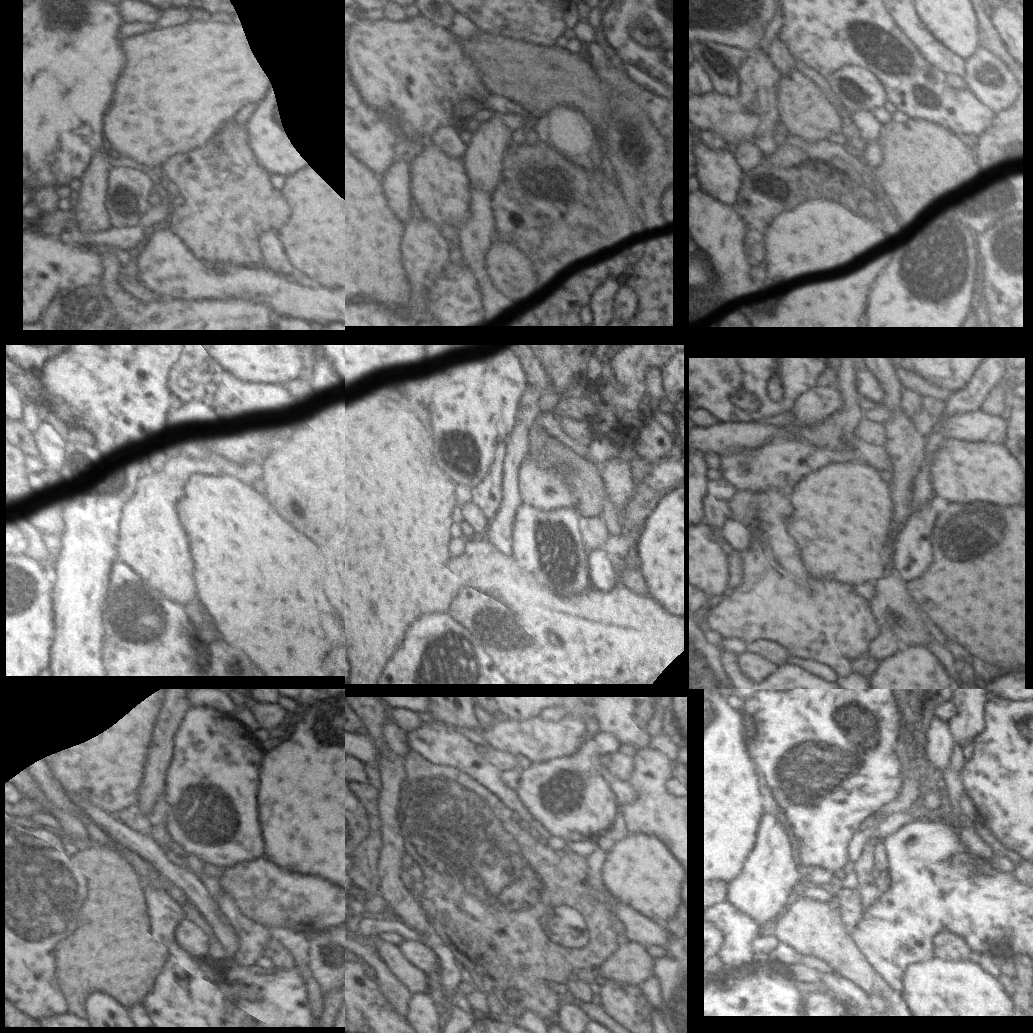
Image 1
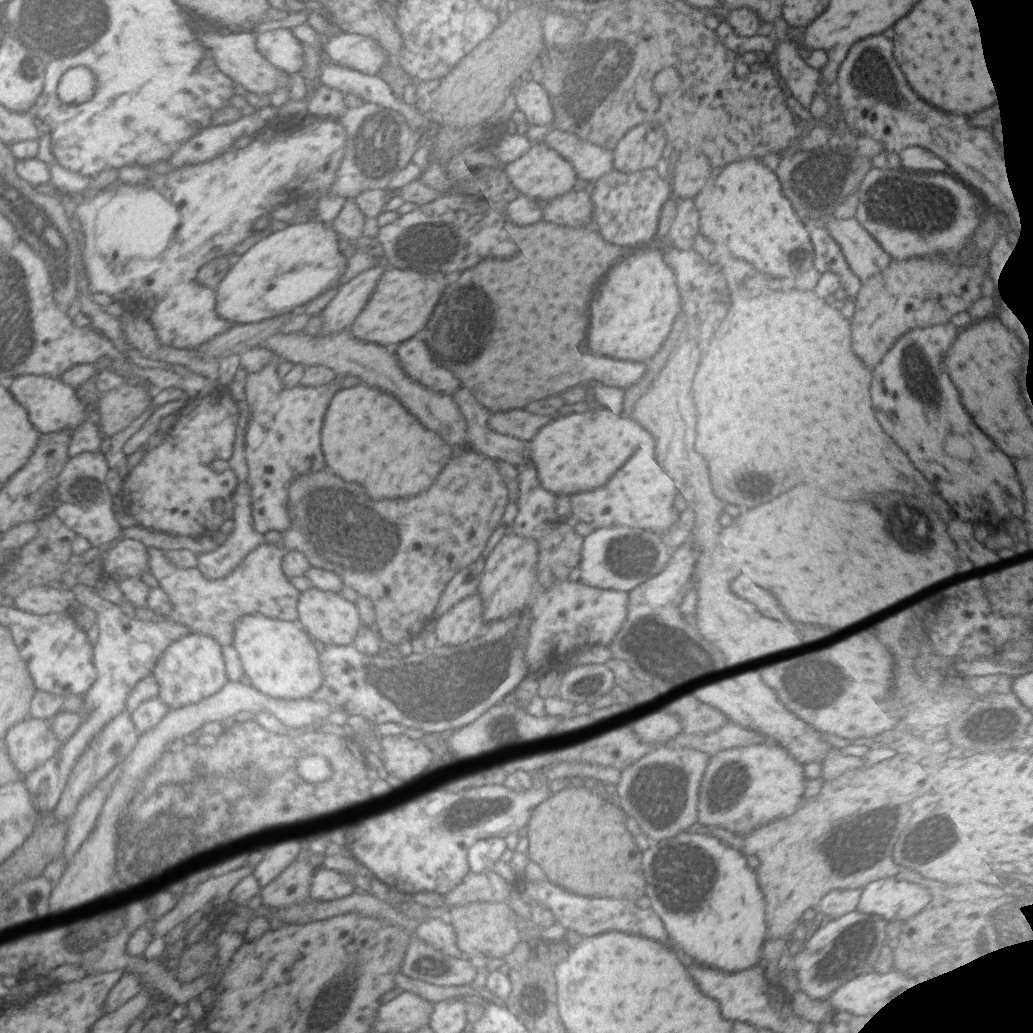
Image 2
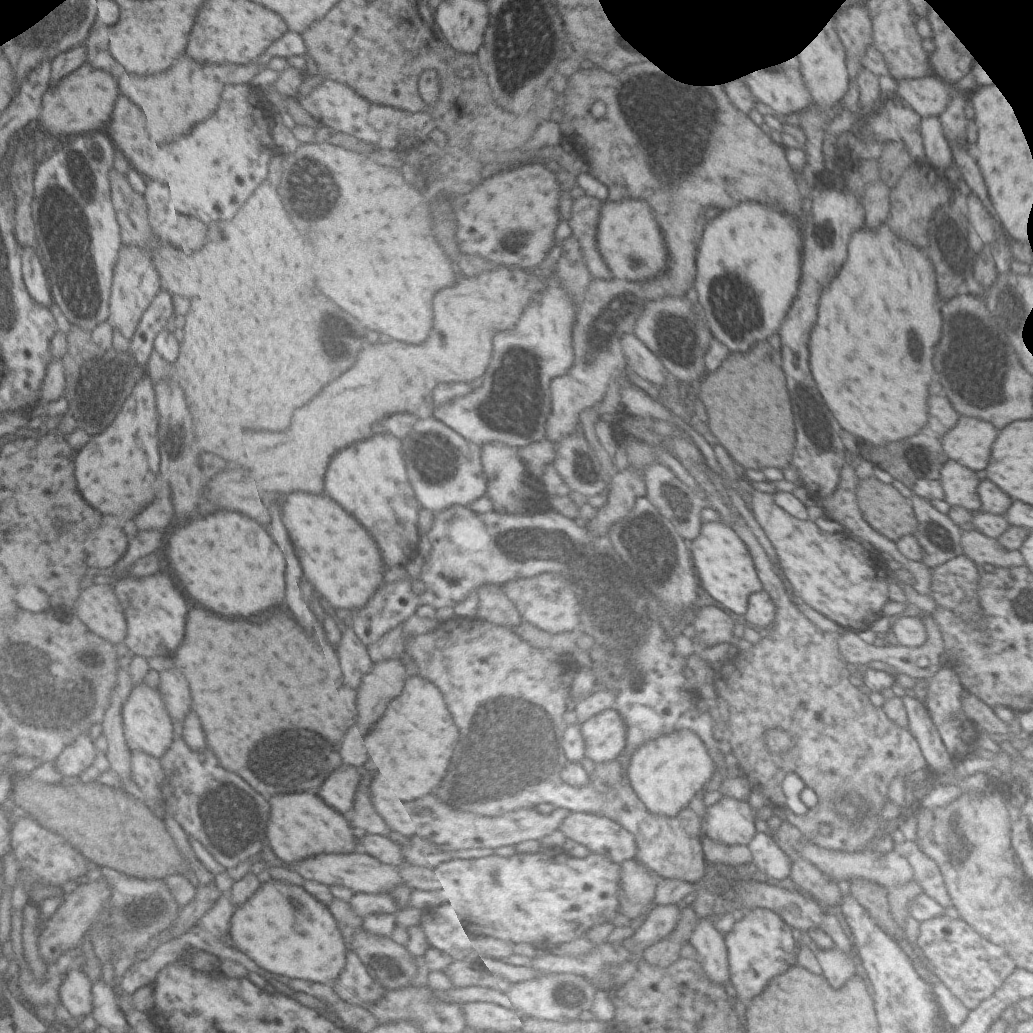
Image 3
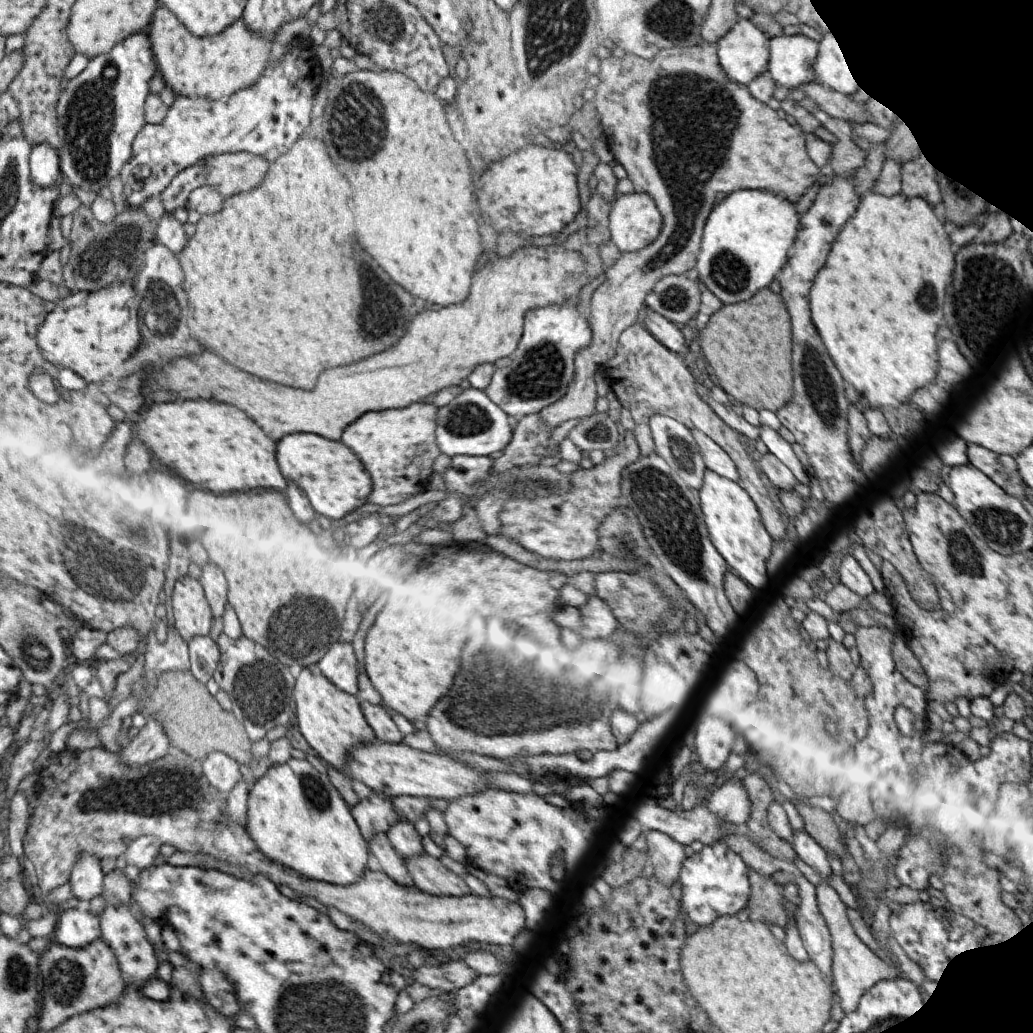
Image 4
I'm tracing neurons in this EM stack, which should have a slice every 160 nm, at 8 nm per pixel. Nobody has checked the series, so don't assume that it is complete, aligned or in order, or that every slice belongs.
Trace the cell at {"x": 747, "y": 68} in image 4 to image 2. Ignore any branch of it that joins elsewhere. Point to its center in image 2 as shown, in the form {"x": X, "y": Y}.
{"x": 899, "y": 901}

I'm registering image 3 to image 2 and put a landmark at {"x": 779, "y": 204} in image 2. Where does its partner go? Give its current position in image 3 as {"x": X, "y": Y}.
{"x": 116, "y": 429}

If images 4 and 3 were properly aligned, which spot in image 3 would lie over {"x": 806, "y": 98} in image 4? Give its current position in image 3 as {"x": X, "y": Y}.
{"x": 788, "y": 118}

